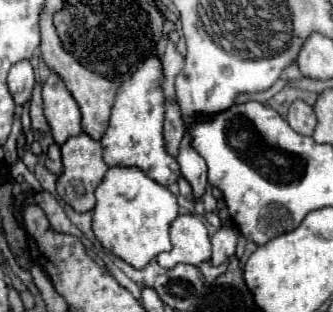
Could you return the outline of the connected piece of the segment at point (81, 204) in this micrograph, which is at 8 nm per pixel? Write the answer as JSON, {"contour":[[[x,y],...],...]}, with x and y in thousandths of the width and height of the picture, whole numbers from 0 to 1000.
{"contour":[[[243,423],[237,436],[207,442],[189,468],[183,468],[183,500],[189,500],[189,558],[171,577],[171,615],[177,628],[219,660],[219,673],[231,679],[267,679],[285,660],[285,603],[303,590],[315,551],[327,545],[327,532],[309,519],[309,474],[297,449],[279,449],[267,429]]]}

